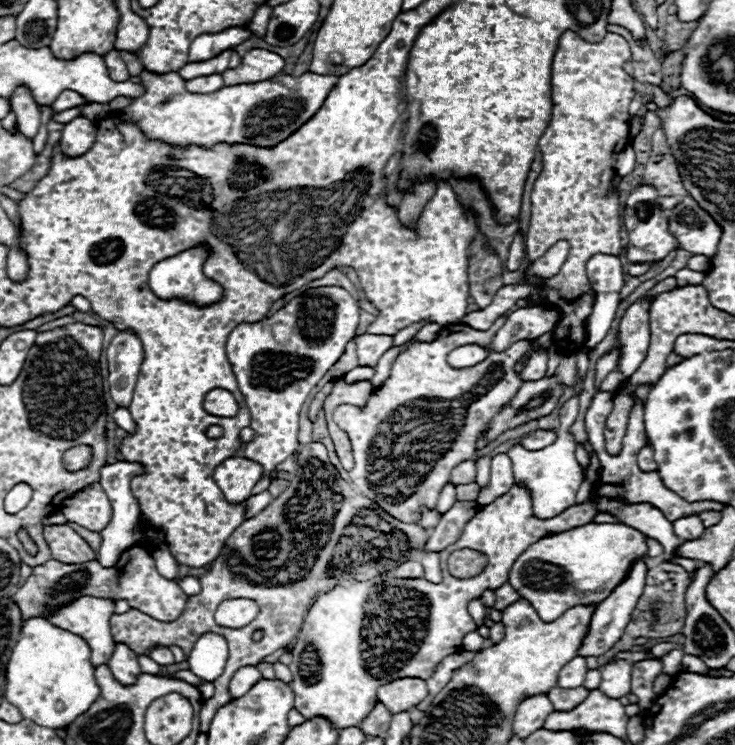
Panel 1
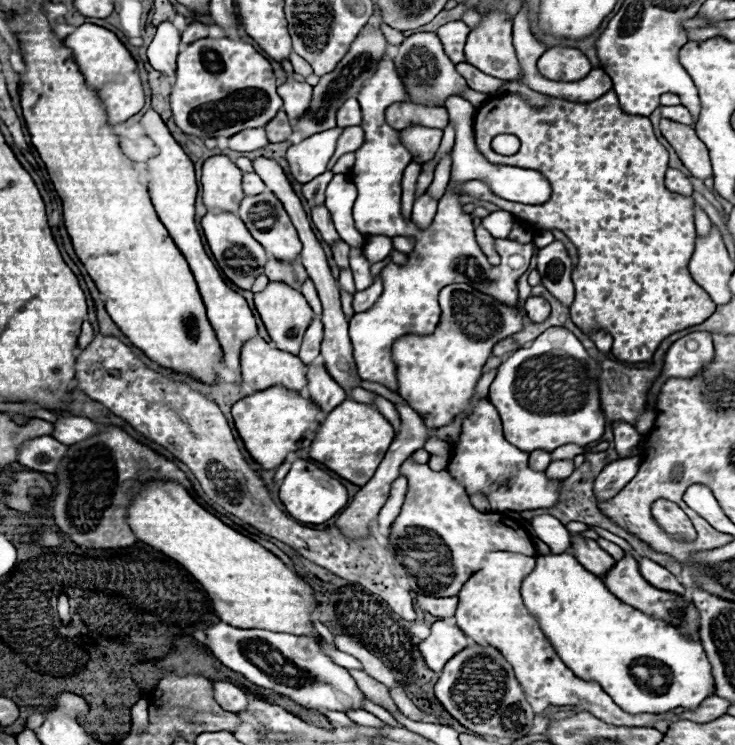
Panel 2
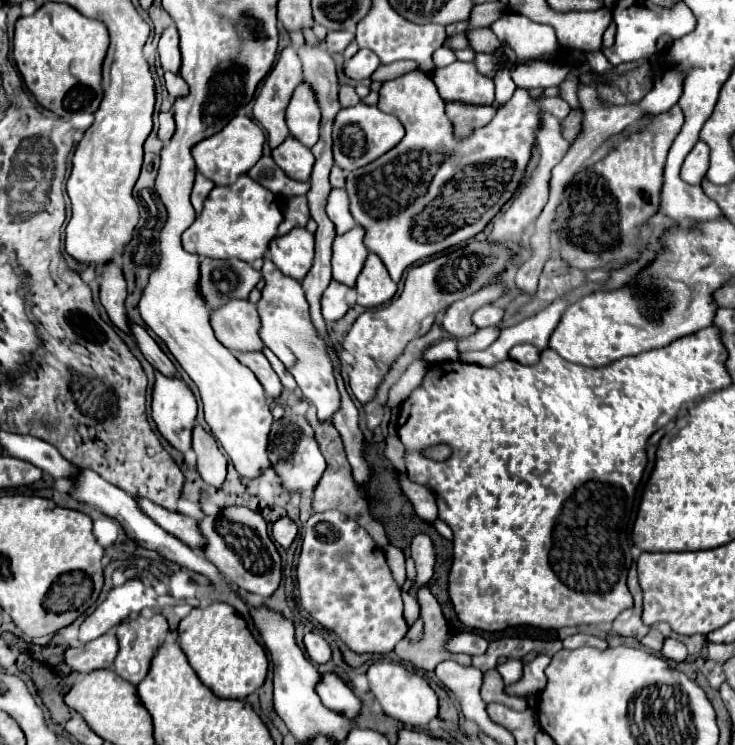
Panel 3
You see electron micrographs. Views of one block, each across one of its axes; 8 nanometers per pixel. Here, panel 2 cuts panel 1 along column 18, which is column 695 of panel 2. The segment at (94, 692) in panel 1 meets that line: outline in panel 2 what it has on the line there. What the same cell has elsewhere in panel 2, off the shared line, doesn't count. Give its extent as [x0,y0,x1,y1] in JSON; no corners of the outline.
[522,554,714,714]

